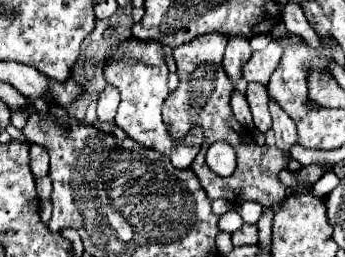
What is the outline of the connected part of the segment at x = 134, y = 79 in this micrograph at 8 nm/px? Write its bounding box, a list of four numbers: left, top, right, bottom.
[105,37,203,169]

